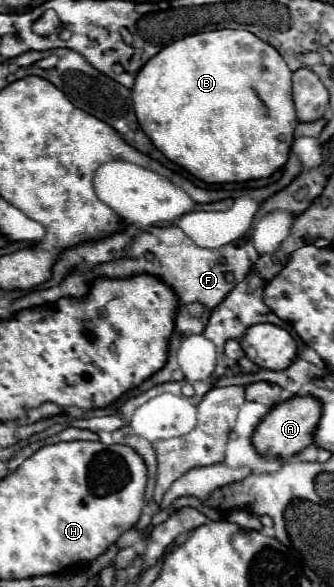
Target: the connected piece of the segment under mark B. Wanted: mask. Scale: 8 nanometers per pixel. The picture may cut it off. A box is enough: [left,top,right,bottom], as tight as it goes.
[132,30,298,184]

